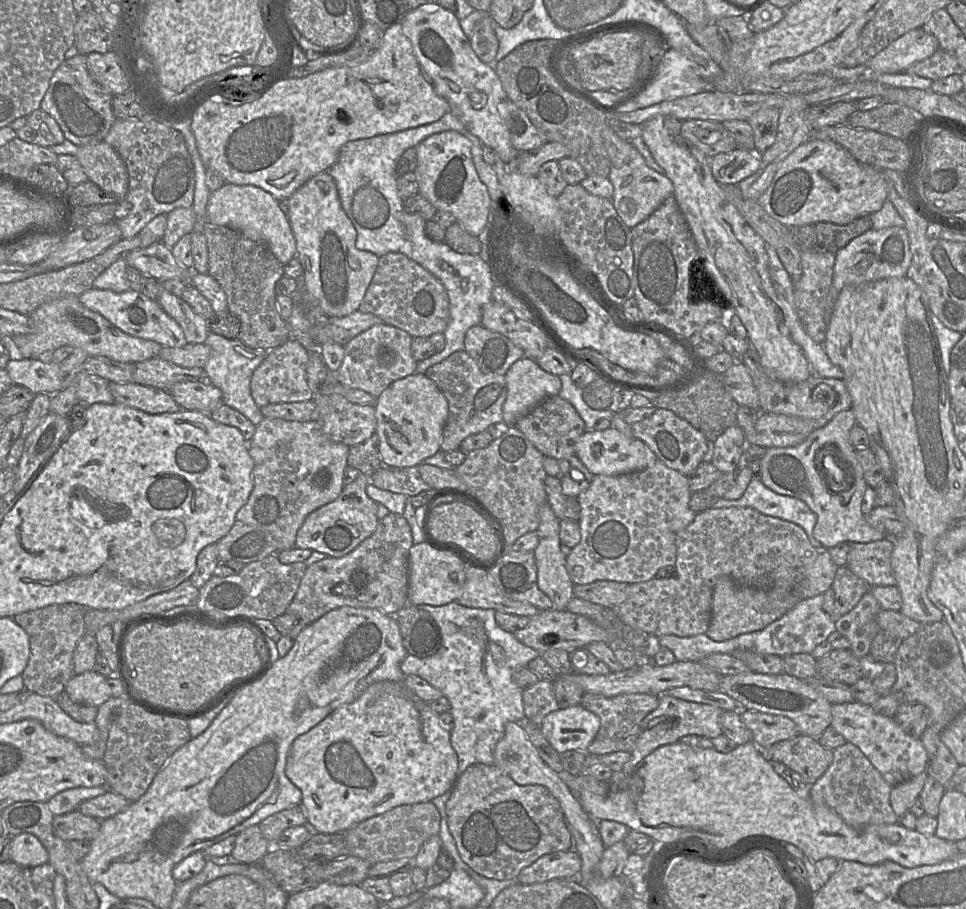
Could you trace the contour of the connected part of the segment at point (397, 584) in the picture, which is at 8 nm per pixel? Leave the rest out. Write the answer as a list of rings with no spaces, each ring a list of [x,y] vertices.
[[[390,512],[379,520],[375,532],[350,553],[339,558],[328,556],[308,566],[286,612],[307,624],[343,606],[375,608],[394,616],[408,604],[409,556],[413,545],[407,520]]]

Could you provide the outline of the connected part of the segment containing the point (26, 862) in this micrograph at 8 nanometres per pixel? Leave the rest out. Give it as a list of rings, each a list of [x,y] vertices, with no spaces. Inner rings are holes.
[[[17,834],[12,837],[10,861],[24,867],[36,867],[48,863],[49,854],[35,835]]]

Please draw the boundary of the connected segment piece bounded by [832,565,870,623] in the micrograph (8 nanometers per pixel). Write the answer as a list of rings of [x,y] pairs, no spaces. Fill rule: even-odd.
[[[847,565],[837,568],[832,588],[835,593],[835,607],[832,618],[836,620],[851,611],[869,591],[869,584],[856,576]]]

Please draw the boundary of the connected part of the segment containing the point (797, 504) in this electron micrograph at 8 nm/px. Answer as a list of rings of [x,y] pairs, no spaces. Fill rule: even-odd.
[[[754,476],[741,498],[737,500],[717,498],[711,506],[711,508],[728,507],[750,507],[766,516],[793,522],[804,529],[813,546],[822,546],[813,535],[817,516],[809,506],[798,498],[772,491],[762,483],[759,476]]]

